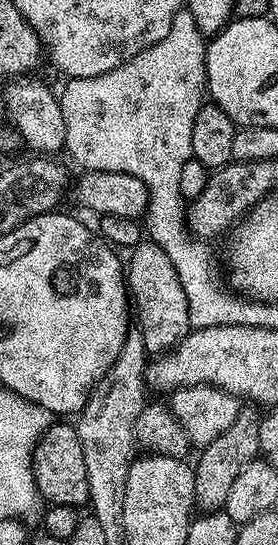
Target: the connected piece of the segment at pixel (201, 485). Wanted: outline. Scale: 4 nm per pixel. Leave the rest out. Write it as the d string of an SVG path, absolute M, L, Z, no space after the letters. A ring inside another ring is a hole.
M247 403L242 406L237 415L237 419L233 419L233 423L229 423L226 431L221 431L221 435L217 435L217 439L213 439L213 443L202 446L199 462L194 462L195 470L195 509L203 513L213 513L222 510L226 506L229 499L229 490L232 489L237 475L241 475L241 471L245 471L245 467L249 463L253 463L260 456L259 451L259 423L261 413L254 404Z

